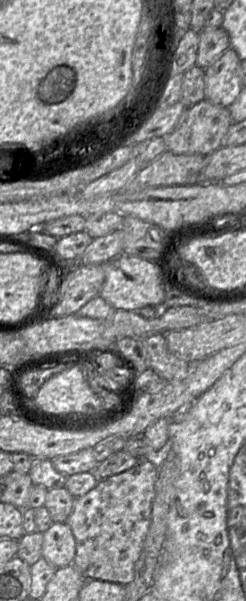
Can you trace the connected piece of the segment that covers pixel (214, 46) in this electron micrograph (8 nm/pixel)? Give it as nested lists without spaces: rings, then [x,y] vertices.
[[[204,28],[199,33],[196,65],[206,69],[213,64],[228,48],[230,40],[222,28]]]

